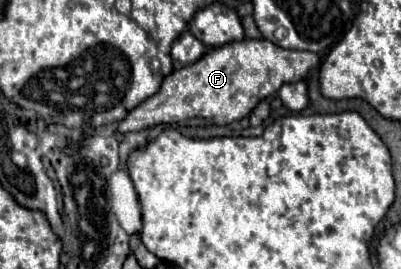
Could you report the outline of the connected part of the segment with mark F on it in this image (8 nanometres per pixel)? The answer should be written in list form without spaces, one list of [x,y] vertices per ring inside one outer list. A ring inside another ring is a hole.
[[[242,39],[242,41],[232,41],[222,47],[210,47],[206,53],[194,61],[192,65],[186,65],[178,71],[172,71],[170,75],[164,77],[162,87],[156,95],[140,103],[136,109],[128,113],[128,117],[118,125],[120,133],[126,131],[140,131],[146,127],[154,127],[160,123],[176,123],[176,119],[190,119],[190,125],[226,125],[232,121],[238,121],[268,95],[276,93],[284,83],[296,83],[304,79],[310,71],[310,67],[318,65],[320,57],[312,51],[298,51],[298,49],[284,49],[278,47],[276,43],[268,39]]]

